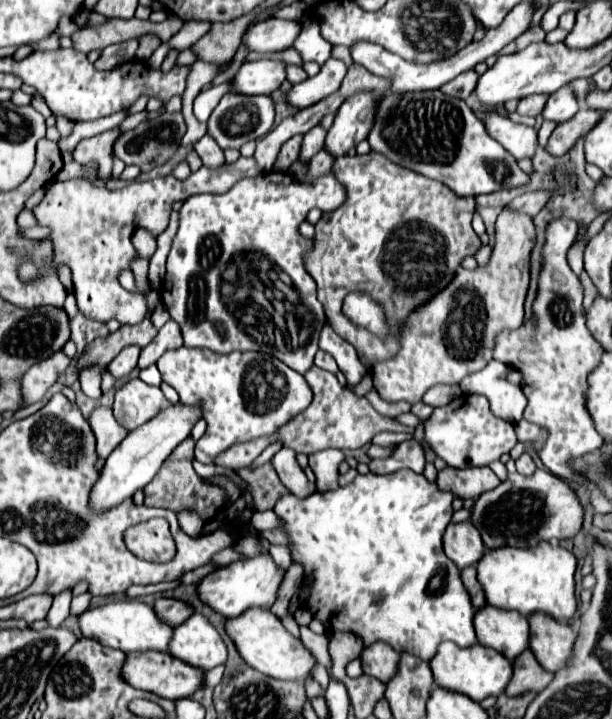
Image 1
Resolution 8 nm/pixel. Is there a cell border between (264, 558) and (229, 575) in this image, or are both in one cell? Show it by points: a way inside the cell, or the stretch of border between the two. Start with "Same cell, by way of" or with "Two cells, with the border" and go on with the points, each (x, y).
Same cell, by way of (233, 576)

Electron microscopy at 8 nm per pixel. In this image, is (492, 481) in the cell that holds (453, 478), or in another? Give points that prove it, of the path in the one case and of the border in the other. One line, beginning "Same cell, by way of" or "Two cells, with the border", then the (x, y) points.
Same cell, by way of (466, 490), (483, 477)

